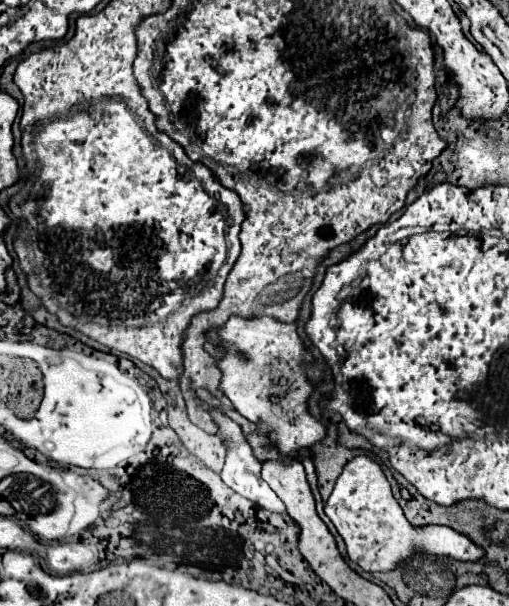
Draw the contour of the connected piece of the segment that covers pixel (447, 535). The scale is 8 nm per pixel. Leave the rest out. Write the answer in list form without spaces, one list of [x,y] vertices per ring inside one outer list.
[[[356,457],[346,463],[328,503],[324,505],[324,511],[334,523],[338,535],[344,539],[348,559],[358,563],[368,573],[400,569],[414,555],[436,555],[454,561],[484,559],[484,549],[476,545],[468,535],[458,533],[452,527],[410,525],[400,505],[396,505],[396,499],[392,497],[390,483],[386,481],[380,465],[370,457]]]

